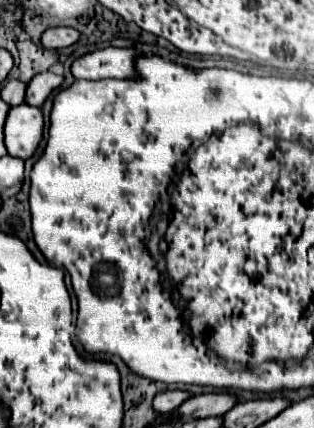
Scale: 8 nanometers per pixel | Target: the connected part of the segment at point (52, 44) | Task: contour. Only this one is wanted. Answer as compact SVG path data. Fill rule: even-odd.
M51 27L47 31L43 31L41 35L41 45L45 49L61 49L61 47L69 47L79 39L79 31L71 29L71 27Z

